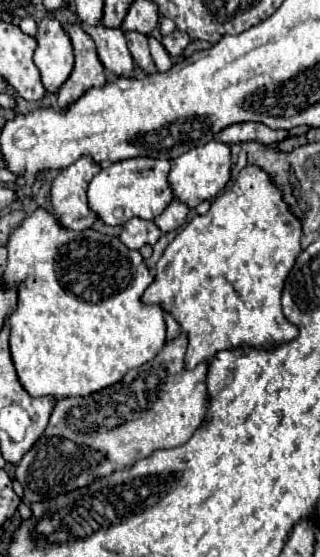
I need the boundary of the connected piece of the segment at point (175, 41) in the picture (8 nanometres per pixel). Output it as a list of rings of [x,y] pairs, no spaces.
[[[176,29],[174,33],[162,37],[162,45],[166,47],[166,51],[168,51],[172,57],[180,57],[182,51],[188,47],[188,43],[190,43],[190,37],[188,37],[184,31],[178,31],[178,29]]]

